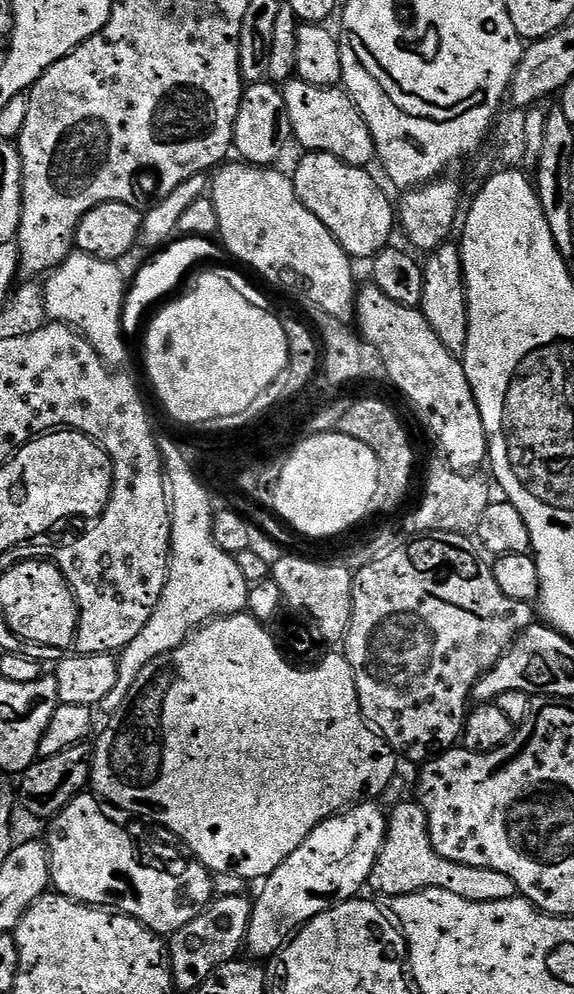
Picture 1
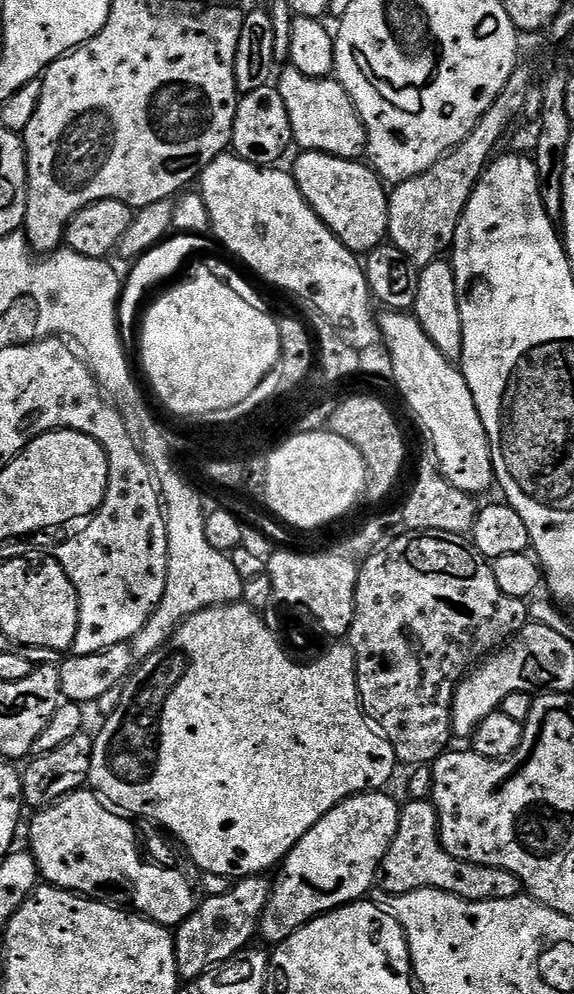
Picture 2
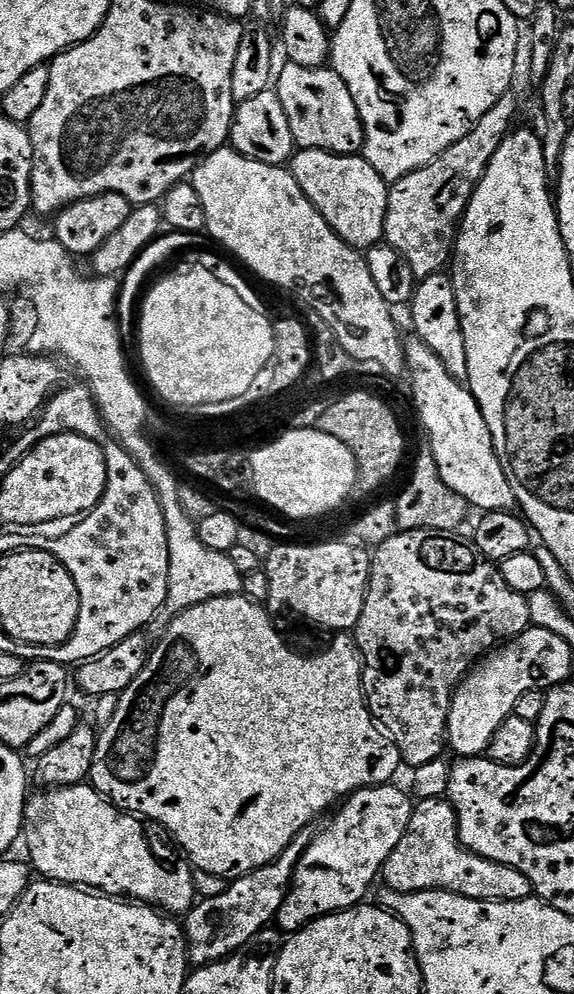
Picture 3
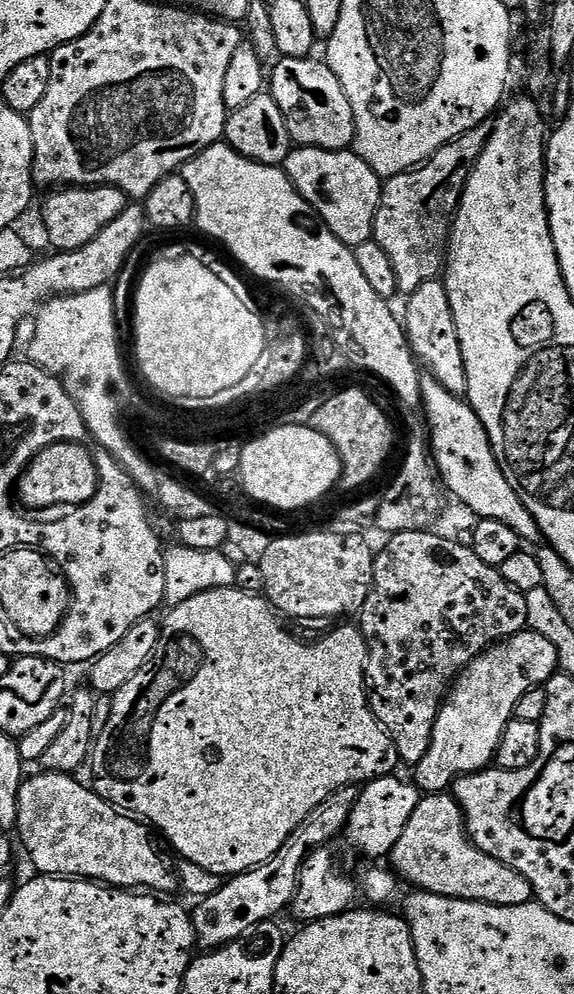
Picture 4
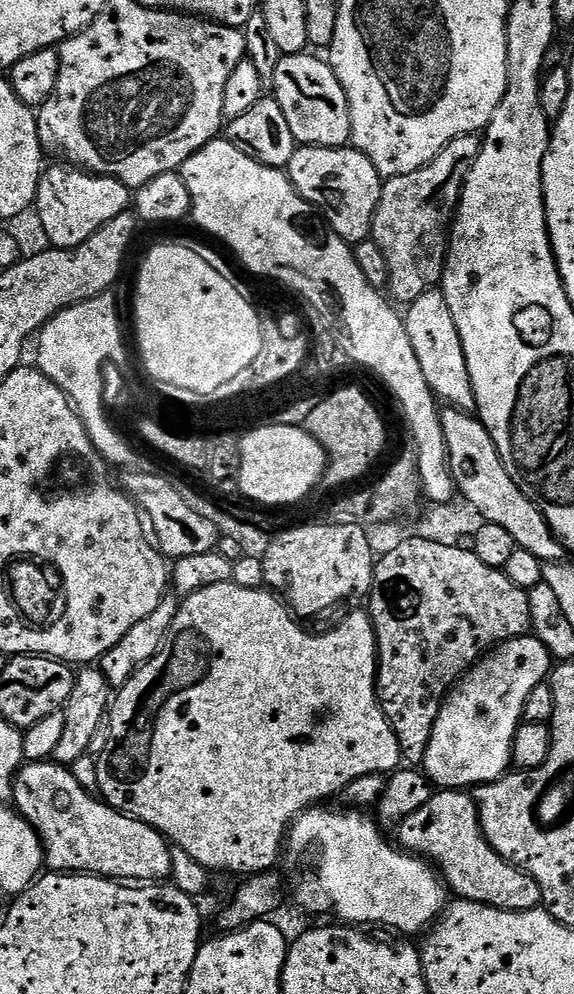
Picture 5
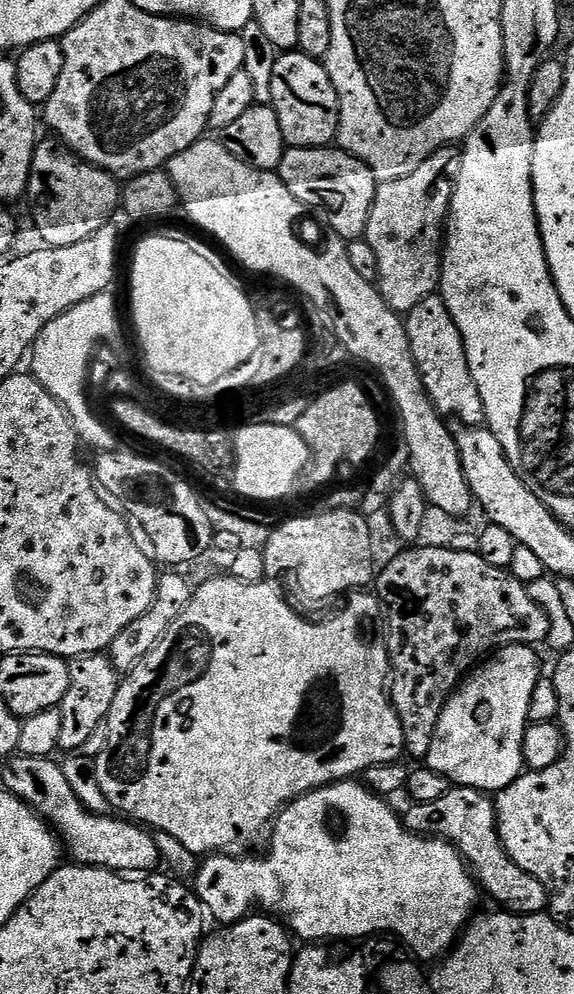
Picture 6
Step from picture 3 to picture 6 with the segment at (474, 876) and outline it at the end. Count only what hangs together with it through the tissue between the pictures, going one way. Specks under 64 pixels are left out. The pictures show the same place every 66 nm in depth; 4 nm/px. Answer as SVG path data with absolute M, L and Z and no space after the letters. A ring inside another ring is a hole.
M459 786L449 787L446 794L442 794L433 800L421 800L411 805L413 808L408 813L403 813L402 819L405 828L409 832L416 833L417 836L434 836L441 840L446 840L452 844L461 856L464 863L468 865L471 873L476 878L476 883L481 889L484 888L497 900L501 909L515 912L521 916L538 916L548 908L548 891L534 874L526 874L514 858L502 846L500 831L496 825L496 802L489 793L479 792L476 788L461 788Z

